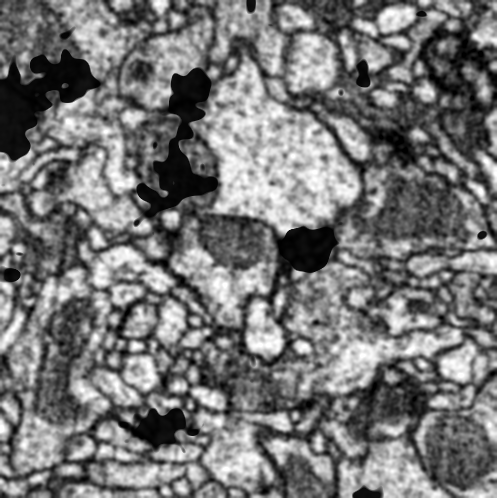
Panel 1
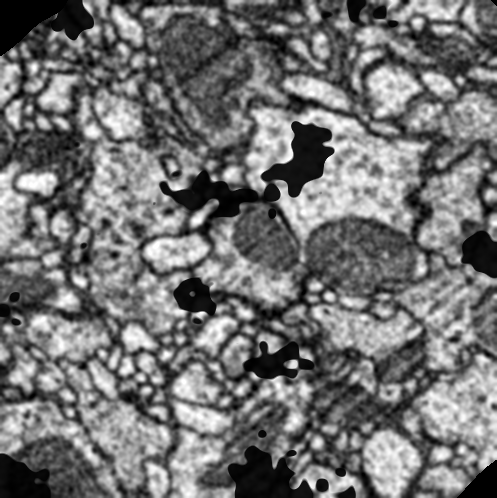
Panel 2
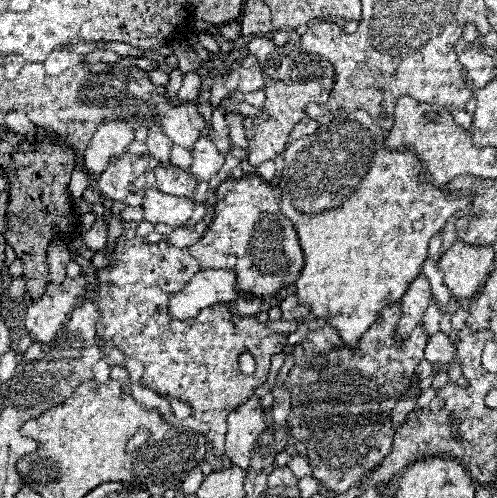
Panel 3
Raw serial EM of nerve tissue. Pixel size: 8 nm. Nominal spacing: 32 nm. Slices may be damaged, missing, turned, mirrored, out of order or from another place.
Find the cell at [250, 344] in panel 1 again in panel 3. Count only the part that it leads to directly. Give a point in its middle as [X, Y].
[212, 287]

